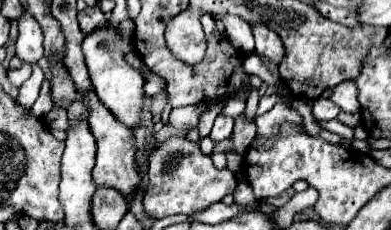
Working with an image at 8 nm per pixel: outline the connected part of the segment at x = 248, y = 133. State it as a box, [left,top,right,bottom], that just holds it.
[232,115,256,155]

